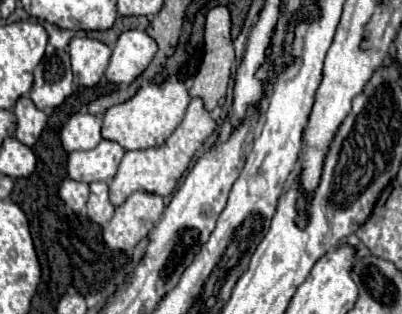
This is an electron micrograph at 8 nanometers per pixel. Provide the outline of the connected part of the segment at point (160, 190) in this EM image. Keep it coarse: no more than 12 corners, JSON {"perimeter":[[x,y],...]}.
{"perimeter":[[202,99],[162,145],[126,151],[112,205],[176,189],[216,129]]}

